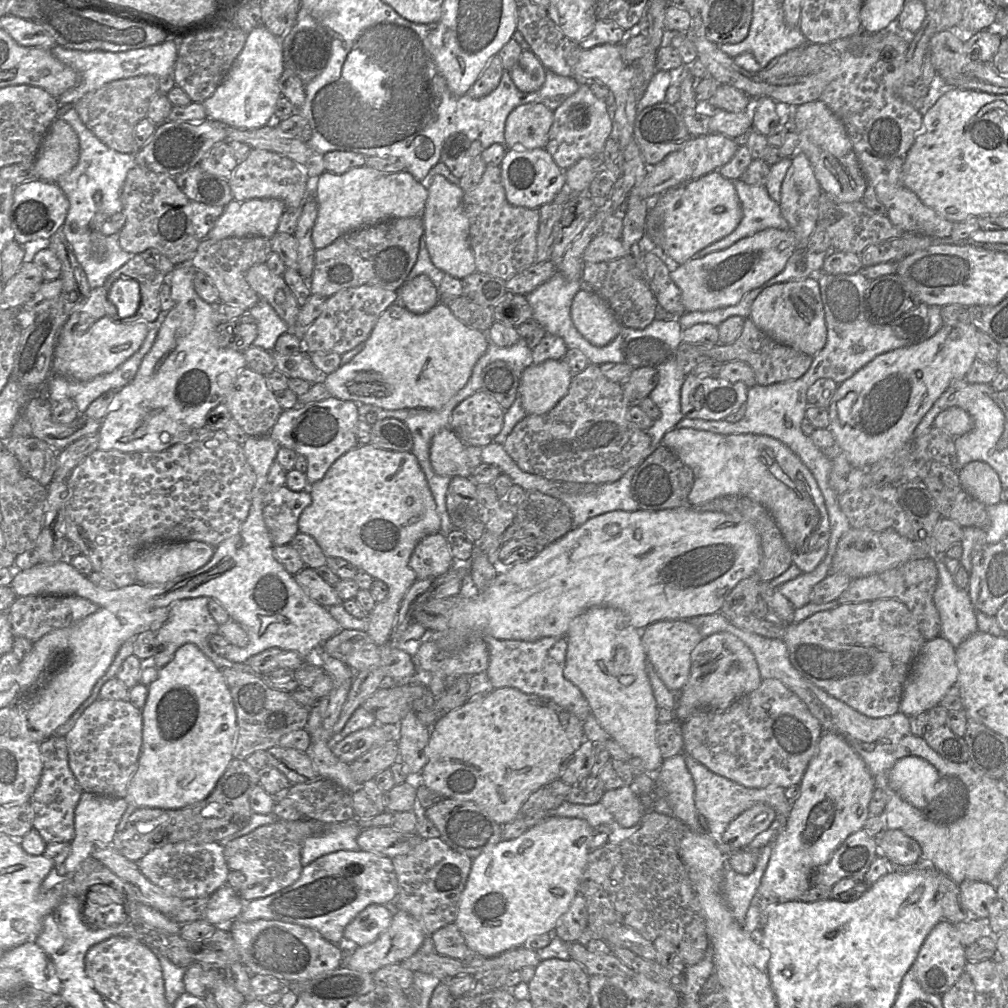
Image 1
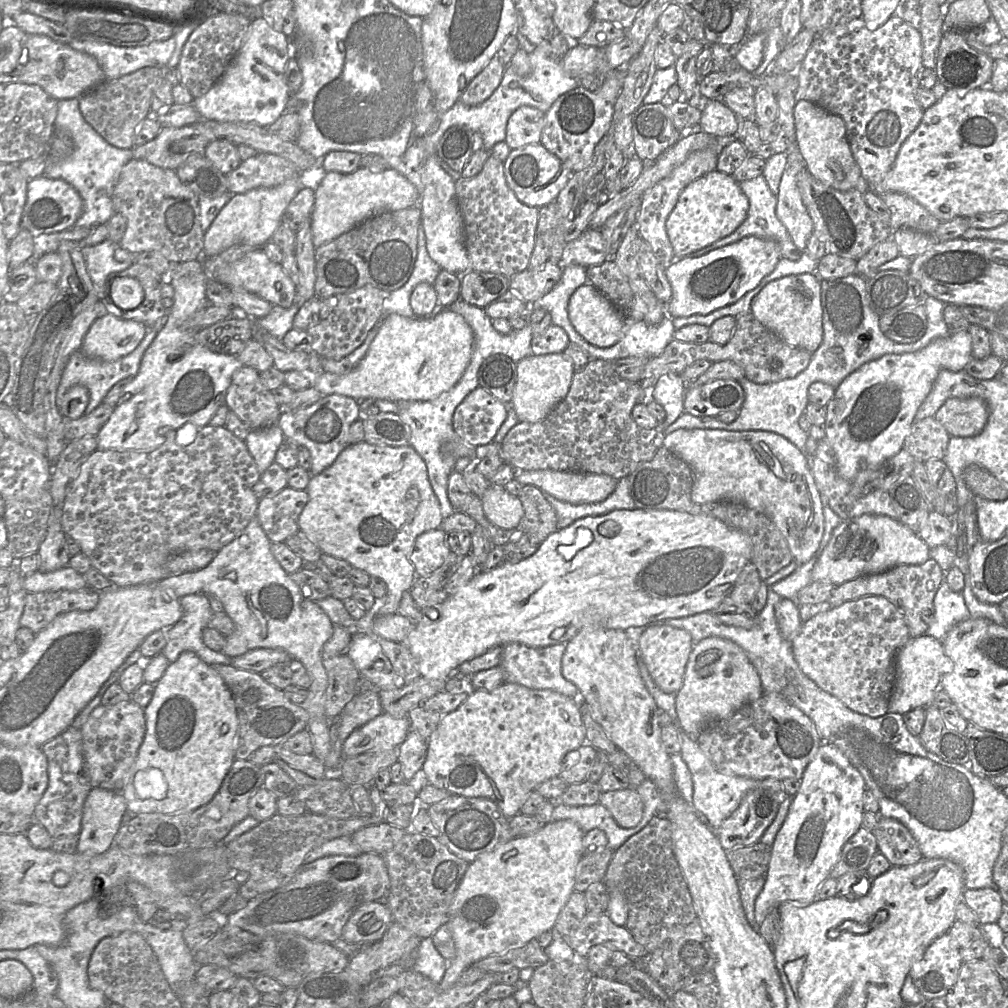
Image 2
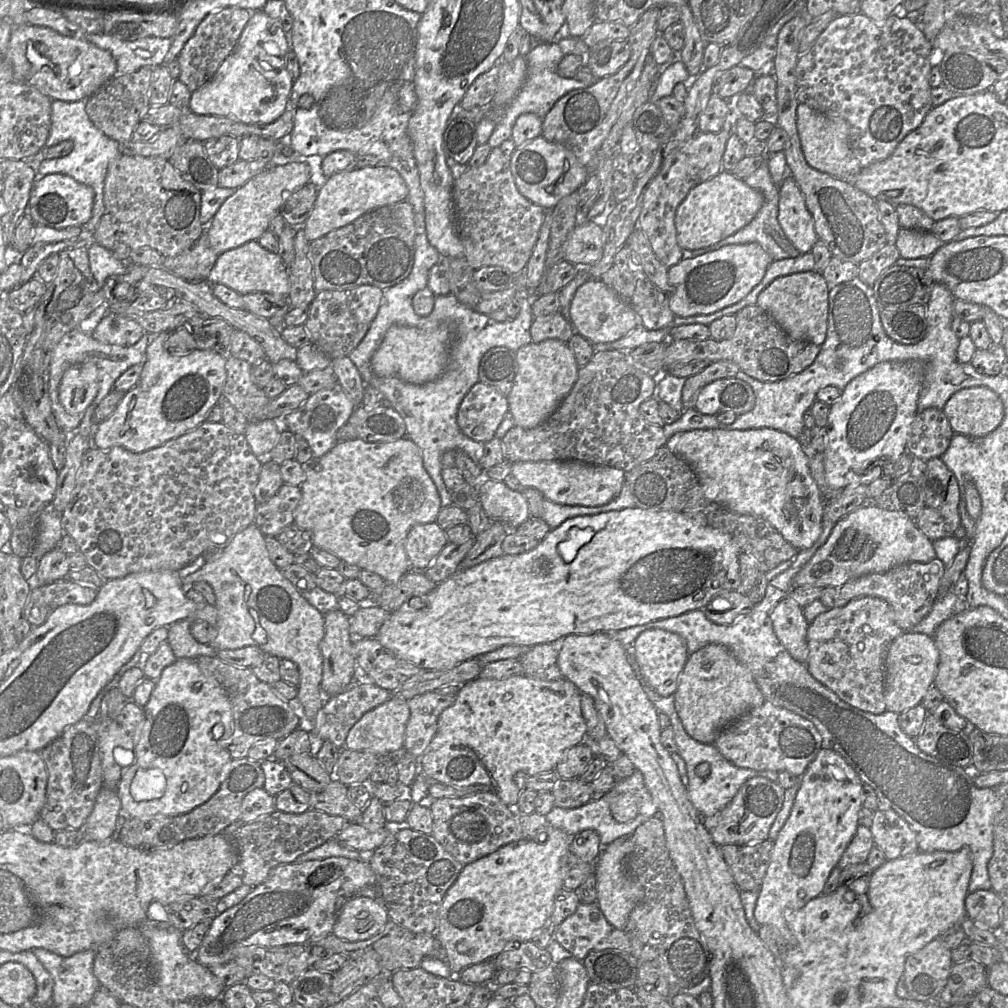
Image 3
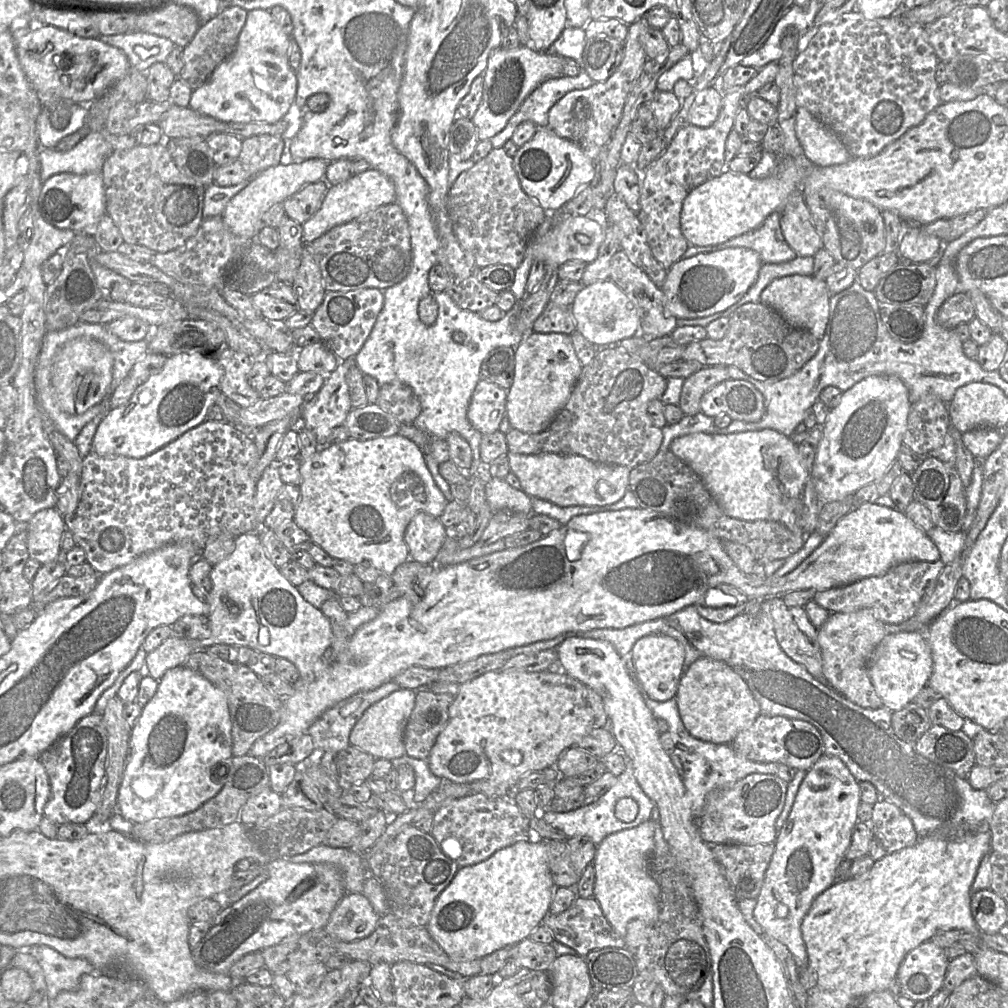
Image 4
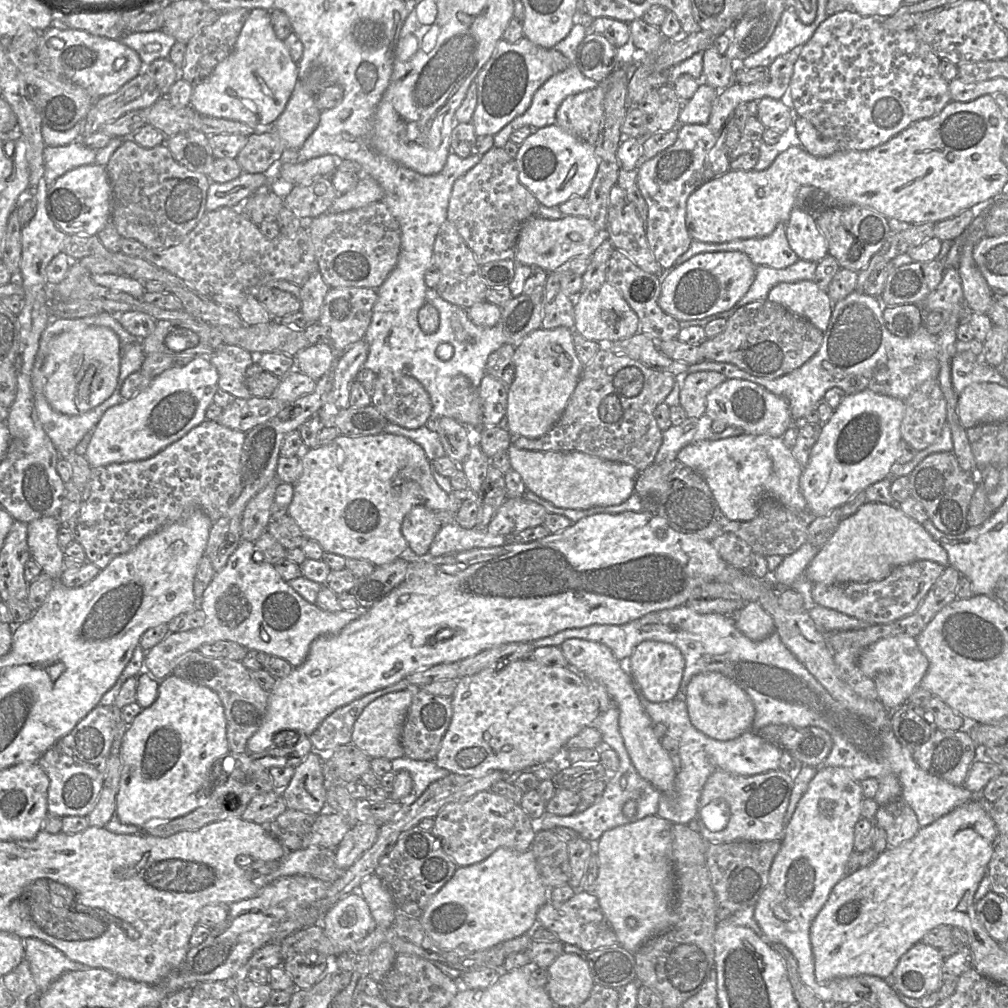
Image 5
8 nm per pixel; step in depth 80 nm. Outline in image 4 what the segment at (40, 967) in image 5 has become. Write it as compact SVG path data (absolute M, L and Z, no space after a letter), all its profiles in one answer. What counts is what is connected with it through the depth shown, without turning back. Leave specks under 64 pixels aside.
M35 945L27 951L35 957L43 970L50 1000L62 991L76 990L82 975L98 972L86 959L67 958L46 945Z

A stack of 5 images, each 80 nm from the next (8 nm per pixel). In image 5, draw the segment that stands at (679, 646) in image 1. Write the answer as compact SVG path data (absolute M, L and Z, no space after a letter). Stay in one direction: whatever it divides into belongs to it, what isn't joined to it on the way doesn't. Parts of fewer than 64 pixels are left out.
M644 641L634 649L625 664L635 685L651 702L665 702L674 699L680 689L685 659L674 645L660 641Z

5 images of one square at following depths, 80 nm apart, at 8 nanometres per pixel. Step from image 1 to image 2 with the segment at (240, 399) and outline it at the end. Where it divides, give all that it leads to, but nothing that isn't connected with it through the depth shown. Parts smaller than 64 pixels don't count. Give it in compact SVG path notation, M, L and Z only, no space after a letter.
M242 365L232 376L224 405L234 412L249 430L277 423L281 407L261 382L259 372Z

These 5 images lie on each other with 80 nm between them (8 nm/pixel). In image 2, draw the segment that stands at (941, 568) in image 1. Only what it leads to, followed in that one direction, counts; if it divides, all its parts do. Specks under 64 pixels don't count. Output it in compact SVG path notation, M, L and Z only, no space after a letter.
M945 577L934 597L933 620L926 634L942 641L957 623L969 619L970 613L961 592L954 592Z

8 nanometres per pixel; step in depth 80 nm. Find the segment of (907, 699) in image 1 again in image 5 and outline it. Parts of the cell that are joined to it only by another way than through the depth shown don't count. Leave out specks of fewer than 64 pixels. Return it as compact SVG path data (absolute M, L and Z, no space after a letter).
M906 635L886 637L866 647L858 657L860 671L875 683L878 699L886 709L902 705L920 685L928 669L928 659L920 651L916 638Z

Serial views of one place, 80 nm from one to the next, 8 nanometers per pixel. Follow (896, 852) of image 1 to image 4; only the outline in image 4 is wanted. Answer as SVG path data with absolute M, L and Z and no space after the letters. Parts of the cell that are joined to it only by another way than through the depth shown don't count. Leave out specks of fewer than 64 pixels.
M879 800L873 805L871 829L887 854L911 847L918 842L912 820L898 806L886 800Z

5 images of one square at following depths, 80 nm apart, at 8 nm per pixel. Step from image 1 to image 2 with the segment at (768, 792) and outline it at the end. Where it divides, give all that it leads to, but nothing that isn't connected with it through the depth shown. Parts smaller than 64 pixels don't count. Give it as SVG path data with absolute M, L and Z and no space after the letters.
M680 726L679 742L681 745L680 754L692 776L692 805L696 812L701 812L707 817L710 827L715 831L720 827L722 822L737 809L742 798L748 791L755 788L766 788L777 793L784 793L782 780L776 778L752 779L744 776L726 775L719 772L703 753L696 739L691 738Z

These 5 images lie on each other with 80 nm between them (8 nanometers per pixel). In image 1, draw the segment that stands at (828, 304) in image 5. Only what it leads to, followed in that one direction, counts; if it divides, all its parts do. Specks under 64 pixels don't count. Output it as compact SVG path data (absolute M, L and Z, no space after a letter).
M818 274L765 288L752 302L749 317L770 338L805 355L815 356L826 344L826 324Z

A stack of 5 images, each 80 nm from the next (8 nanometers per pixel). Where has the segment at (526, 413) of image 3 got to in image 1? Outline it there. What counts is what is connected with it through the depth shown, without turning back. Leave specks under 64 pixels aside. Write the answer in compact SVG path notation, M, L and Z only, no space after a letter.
M562 360L531 364L519 377L518 393L527 415L549 412L567 394L573 375Z

